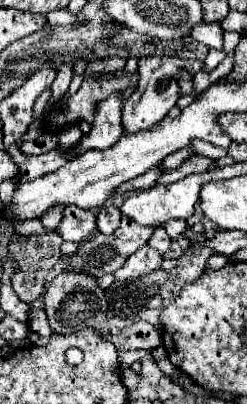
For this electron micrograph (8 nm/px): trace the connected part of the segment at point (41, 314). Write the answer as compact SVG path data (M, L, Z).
M30 310L28 312L28 326L32 332L40 334L40 336L46 336L50 338L52 336L52 330L48 326L48 320L46 320L46 312L44 310Z

